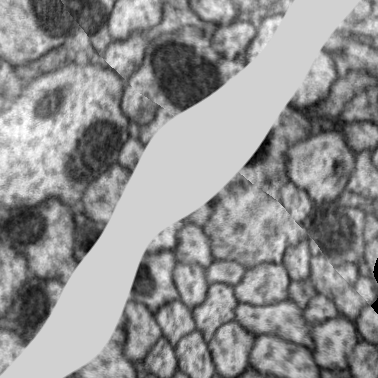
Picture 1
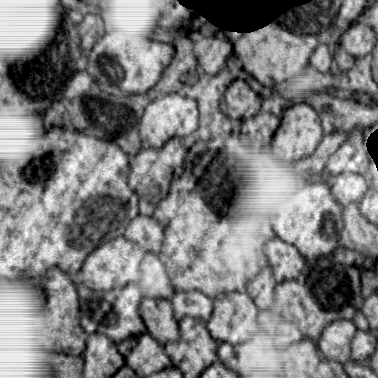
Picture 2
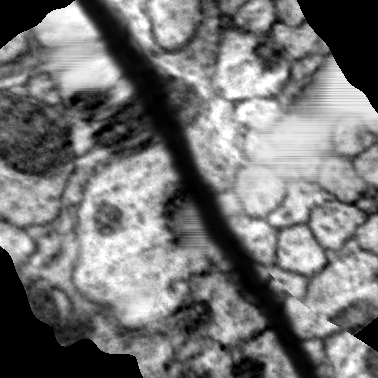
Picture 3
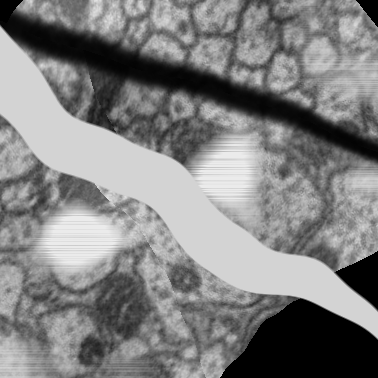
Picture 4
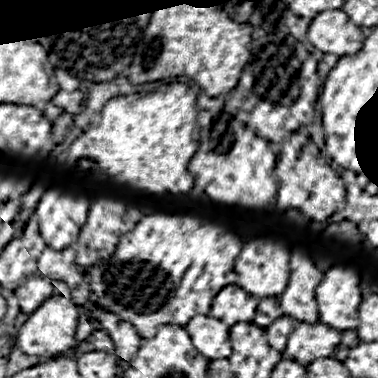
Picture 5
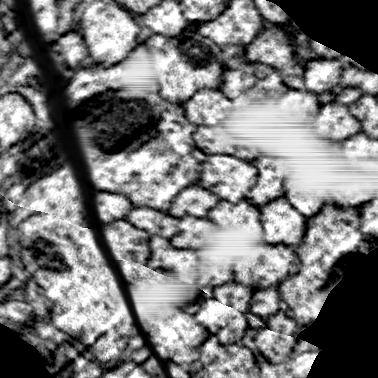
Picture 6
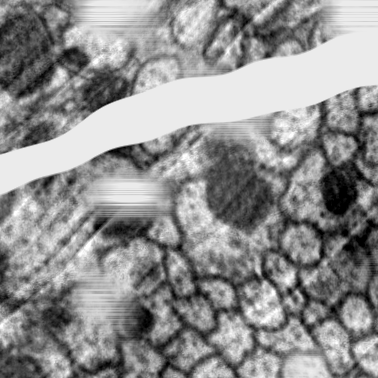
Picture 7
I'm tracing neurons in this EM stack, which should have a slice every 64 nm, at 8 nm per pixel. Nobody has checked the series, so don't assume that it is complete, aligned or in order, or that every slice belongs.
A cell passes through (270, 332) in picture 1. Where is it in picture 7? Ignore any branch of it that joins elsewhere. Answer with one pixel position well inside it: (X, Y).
(296, 337)

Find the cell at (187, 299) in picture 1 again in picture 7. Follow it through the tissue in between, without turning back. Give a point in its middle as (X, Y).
(199, 312)

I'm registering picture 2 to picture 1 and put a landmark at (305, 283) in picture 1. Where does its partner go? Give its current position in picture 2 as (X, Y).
(271, 310)

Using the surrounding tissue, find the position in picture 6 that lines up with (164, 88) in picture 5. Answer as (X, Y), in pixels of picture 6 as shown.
(91, 355)

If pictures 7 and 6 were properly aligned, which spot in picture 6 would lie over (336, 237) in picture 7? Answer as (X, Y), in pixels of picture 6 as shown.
(229, 79)

